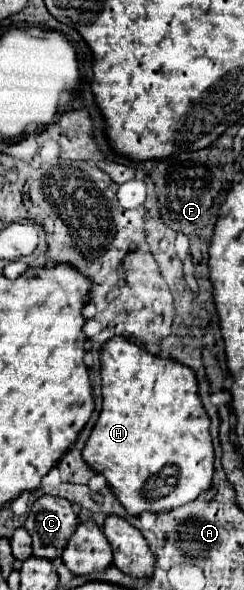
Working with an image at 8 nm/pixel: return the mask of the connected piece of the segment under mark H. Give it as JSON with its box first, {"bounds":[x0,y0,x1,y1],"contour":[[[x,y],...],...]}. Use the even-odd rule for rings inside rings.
{"bounds":[82,336,214,516],"contour":[[[114,336],[114,338],[110,338],[102,346],[102,352],[100,352],[100,378],[102,378],[102,398],[104,398],[102,412],[100,412],[100,418],[98,418],[98,422],[96,422],[96,426],[94,426],[86,446],[82,450],[82,458],[86,460],[86,464],[94,472],[102,474],[108,480],[114,496],[120,500],[120,504],[126,508],[126,512],[130,516],[140,516],[142,512],[156,512],[156,514],[160,514],[160,512],[178,508],[182,504],[188,504],[188,502],[196,500],[198,494],[206,492],[210,488],[212,474],[214,474],[214,466],[212,466],[214,464],[214,446],[212,446],[212,438],[210,438],[210,430],[208,430],[210,428],[210,418],[208,418],[208,414],[206,414],[206,410],[204,410],[204,406],[200,402],[194,372],[190,368],[180,368],[180,364],[176,364],[174,360],[160,358],[160,356],[154,356],[154,354],[146,352],[142,346],[132,344],[126,338],[122,338],[122,336]]]}

